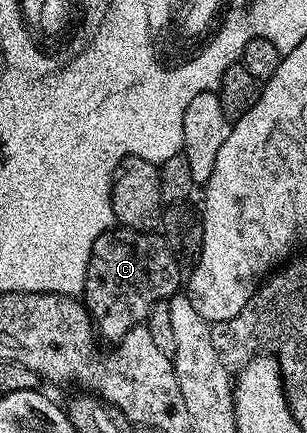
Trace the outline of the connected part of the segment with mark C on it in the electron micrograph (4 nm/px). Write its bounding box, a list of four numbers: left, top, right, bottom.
[81,226,180,342]

